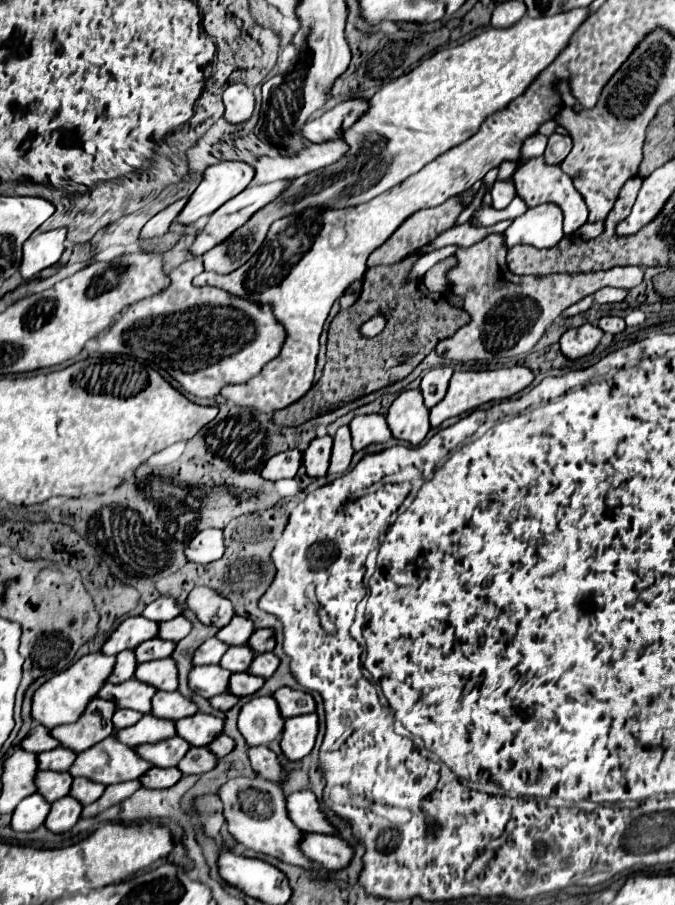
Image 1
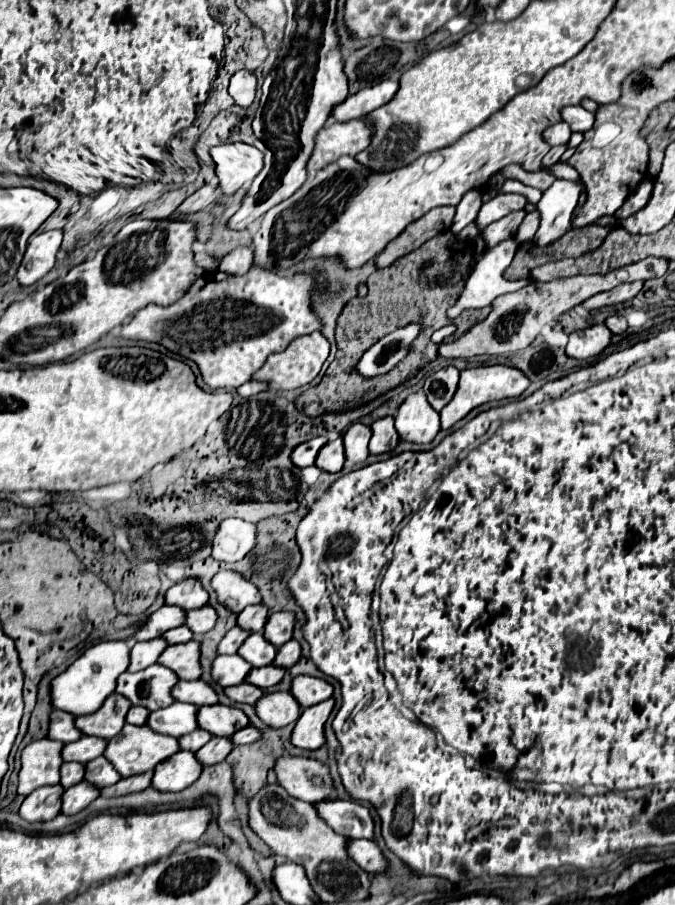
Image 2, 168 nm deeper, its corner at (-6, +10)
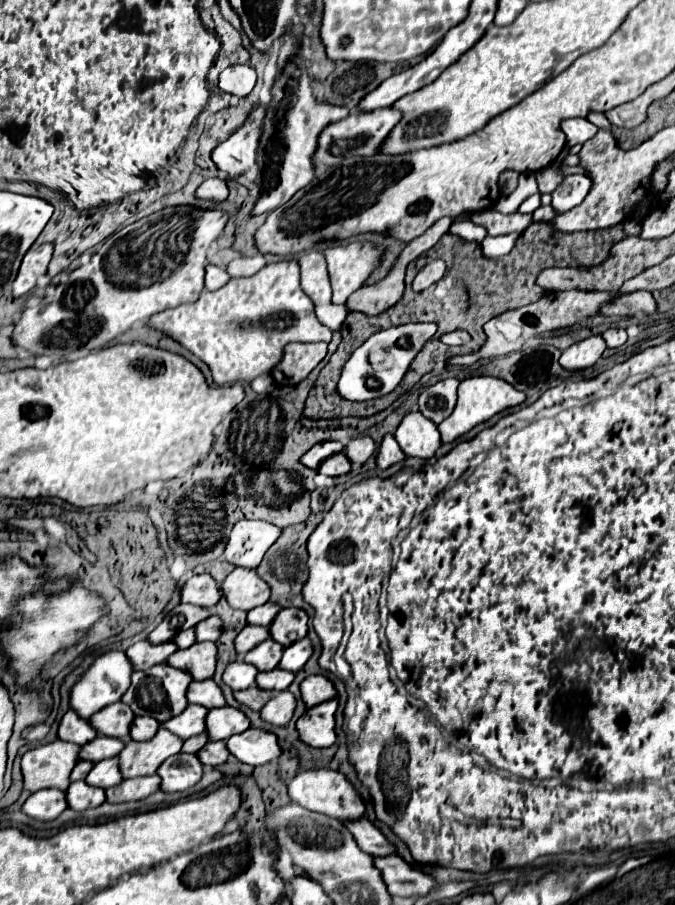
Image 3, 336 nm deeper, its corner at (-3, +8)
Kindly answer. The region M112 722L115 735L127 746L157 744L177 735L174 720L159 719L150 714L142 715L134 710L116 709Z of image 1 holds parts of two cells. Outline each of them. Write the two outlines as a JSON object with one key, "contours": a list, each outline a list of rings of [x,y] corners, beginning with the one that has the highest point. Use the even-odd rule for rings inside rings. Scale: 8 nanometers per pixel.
{"contours":[[[[116,709],[112,722],[114,724],[115,731],[122,730],[123,728],[129,728],[134,726],[142,718],[141,712],[135,712],[129,709]]],[[[150,714],[142,715],[139,722],[115,731],[115,735],[127,746],[139,747],[144,744],[157,744],[162,740],[175,738],[177,729],[174,720],[159,719]]]]}

